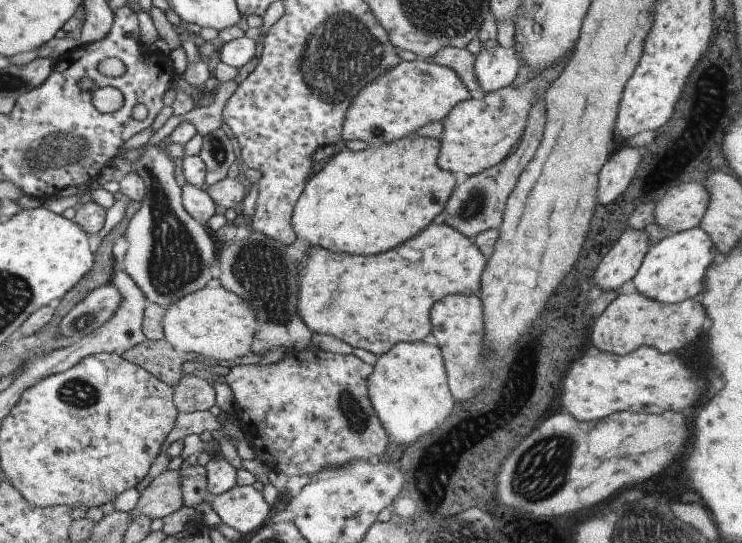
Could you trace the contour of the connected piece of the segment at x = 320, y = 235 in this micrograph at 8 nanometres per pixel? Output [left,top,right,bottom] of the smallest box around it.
[293,134,455,256]

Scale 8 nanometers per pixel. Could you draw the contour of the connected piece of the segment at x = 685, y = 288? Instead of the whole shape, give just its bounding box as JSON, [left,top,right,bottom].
[629,226,715,304]

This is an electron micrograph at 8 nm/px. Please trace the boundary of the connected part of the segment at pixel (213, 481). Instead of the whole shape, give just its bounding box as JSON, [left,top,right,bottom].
[205,456,239,496]

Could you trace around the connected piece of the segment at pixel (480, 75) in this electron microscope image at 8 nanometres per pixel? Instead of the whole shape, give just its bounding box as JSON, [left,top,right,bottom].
[475,48,519,94]

